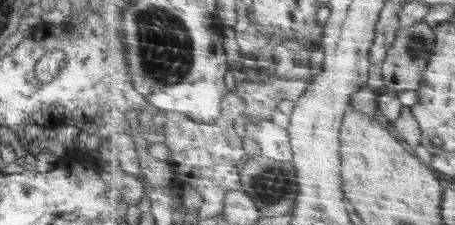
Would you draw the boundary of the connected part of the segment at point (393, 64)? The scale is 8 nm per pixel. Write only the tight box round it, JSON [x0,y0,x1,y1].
[381,20,436,92]

